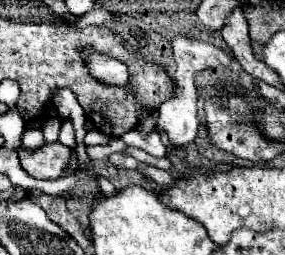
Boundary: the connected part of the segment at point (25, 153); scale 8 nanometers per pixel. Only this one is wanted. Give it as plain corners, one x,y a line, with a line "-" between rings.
44,143
40,149
30,151
20,147
18,157
22,169
34,179
58,179
70,159
70,149
62,143

